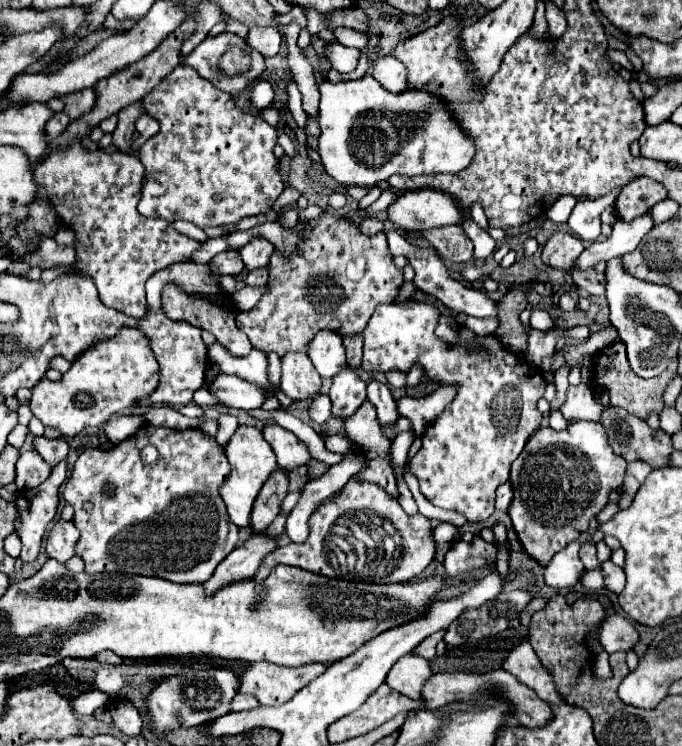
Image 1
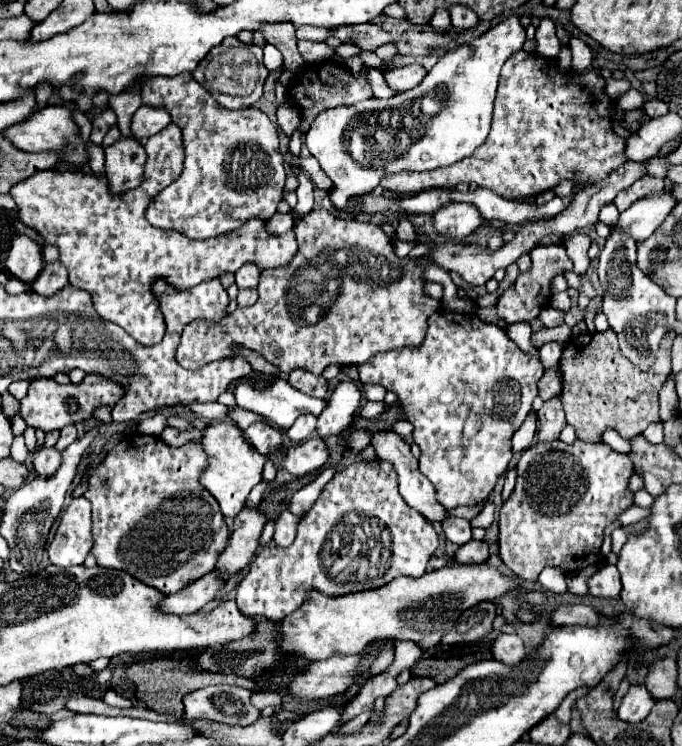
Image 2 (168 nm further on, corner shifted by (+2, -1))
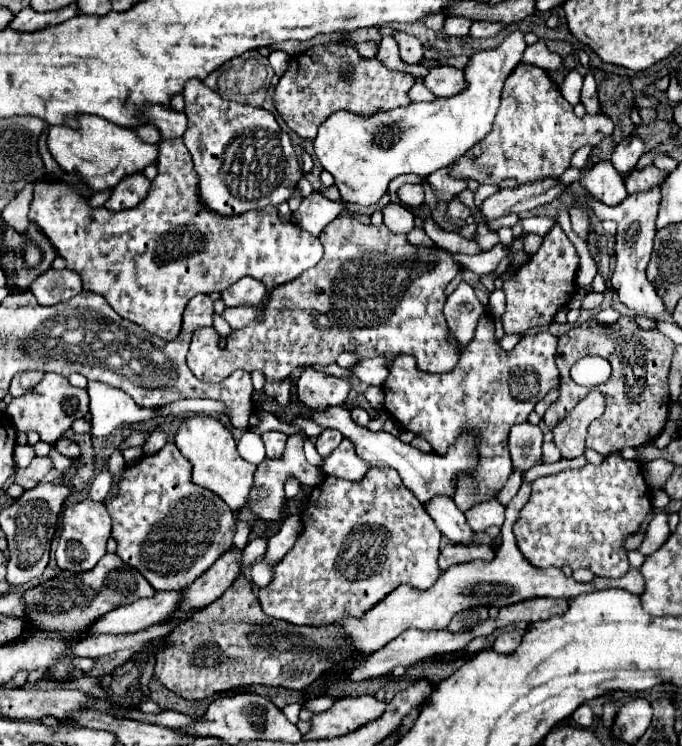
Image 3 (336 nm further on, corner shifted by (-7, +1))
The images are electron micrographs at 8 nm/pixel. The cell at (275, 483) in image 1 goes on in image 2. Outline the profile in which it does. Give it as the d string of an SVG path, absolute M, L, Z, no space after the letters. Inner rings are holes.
M244 508L236 520L234 520L234 530L230 536L228 546L220 554L220 560L216 564L216 570L222 574L224 580L246 568L260 544L260 536L266 524L266 514L258 508Z

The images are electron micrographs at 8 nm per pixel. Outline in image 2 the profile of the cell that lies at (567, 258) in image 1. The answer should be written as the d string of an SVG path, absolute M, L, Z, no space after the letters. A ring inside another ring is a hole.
M550 244L550 246L536 246L532 250L532 270L524 272L518 276L518 280L514 282L514 286L510 286L500 298L498 298L498 316L504 318L508 324L514 322L530 322L532 318L538 316L540 308L550 304L550 280L564 272L564 270L572 270L572 262L566 254L566 248L562 244Z

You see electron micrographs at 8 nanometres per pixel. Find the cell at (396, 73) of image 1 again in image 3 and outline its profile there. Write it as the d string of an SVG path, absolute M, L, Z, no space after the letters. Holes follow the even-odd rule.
M439 66L431 68L429 74L425 76L423 84L435 94L435 96L455 96L459 90L467 88L467 82L463 80L463 70L453 68L453 66Z

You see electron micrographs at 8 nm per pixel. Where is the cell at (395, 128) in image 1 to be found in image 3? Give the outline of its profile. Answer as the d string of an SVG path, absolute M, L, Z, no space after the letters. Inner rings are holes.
M515 30L503 40L499 48L471 56L471 62L465 68L465 80L469 86L453 98L413 102L407 108L379 112L371 118L361 118L351 112L331 114L319 126L313 148L321 166L335 178L335 186L339 188L341 198L345 202L373 206L381 196L387 194L387 186L393 178L401 174L417 174L425 178L431 172L445 168L461 158L469 148L473 148L479 140L483 140L483 136L489 134L501 104L503 82L521 62L523 50L523 34ZM389 116L411 116L411 134L397 132L393 138L385 136L385 130L391 124Z

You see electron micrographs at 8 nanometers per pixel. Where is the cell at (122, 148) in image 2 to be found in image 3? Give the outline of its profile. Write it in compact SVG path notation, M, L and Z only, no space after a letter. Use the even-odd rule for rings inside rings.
M133 174L133 176L125 178L111 192L111 196L105 202L105 206L107 206L107 210L113 210L113 212L127 210L127 208L135 208L141 200L147 198L149 188L151 188L151 182L143 174Z

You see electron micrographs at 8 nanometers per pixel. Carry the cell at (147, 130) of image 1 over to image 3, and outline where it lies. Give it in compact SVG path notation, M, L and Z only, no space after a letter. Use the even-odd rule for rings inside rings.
M159 104L149 108L145 112L145 118L149 120L149 124L155 124L161 130L161 140L181 138L187 128L187 118L183 112L167 110L167 108L161 108Z

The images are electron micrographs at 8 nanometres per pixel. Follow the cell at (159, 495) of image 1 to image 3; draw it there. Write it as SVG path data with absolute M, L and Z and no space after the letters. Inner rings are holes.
M165 444L157 454L143 456L133 466L127 466L125 472L123 472L123 478L119 480L119 494L115 498L111 498L111 500L105 500L105 506L107 506L107 510L111 512L111 518L113 518L113 532L111 532L111 536L117 540L117 554L121 556L123 562L127 562L135 570L139 570L155 590L183 590L189 584L193 584L221 554L225 554L231 548L231 542L233 542L233 536L235 536L235 530L237 530L231 508L227 508L227 504L217 494L213 494L211 490L197 488L191 482L191 464L189 464L187 458L183 458L183 454L179 452L179 448L175 444Z

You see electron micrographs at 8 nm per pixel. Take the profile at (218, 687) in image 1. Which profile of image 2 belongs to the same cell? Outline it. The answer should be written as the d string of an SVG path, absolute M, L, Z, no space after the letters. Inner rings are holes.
M206 686L188 692L184 700L186 720L212 720L248 726L258 720L260 710L250 704L250 690L240 686Z

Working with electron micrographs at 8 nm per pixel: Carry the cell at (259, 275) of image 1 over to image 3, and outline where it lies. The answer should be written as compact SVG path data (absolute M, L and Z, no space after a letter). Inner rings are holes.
M241 306L241 308L225 310L223 312L223 318L229 322L231 330L237 330L237 328L243 328L249 322L253 322L255 320L255 314L257 314L257 306Z

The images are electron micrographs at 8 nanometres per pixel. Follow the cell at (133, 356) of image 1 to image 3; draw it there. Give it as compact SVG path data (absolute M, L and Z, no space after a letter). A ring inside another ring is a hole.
M45 374L43 380L25 396L21 398L13 398L11 404L7 404L7 418L15 424L17 430L21 432L37 432L41 436L43 442L55 444L55 440L59 440L77 418L85 418L89 412L89 396L87 390L75 388L69 384L69 380L65 376L59 374Z

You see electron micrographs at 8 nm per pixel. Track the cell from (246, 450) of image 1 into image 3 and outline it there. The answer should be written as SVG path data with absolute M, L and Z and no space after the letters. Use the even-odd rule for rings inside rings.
M191 416L183 420L179 430L175 432L175 444L181 450L181 454L191 462L193 484L221 496L221 500L227 502L231 510L243 508L249 496L249 490L253 486L253 476L255 476L257 466L239 456L237 444L227 426L223 426L219 420L211 416Z

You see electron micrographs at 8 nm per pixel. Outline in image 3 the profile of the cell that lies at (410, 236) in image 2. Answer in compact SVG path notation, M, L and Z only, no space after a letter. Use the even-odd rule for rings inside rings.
M387 204L383 210L383 224L395 234L407 234L413 230L413 214L403 204Z

